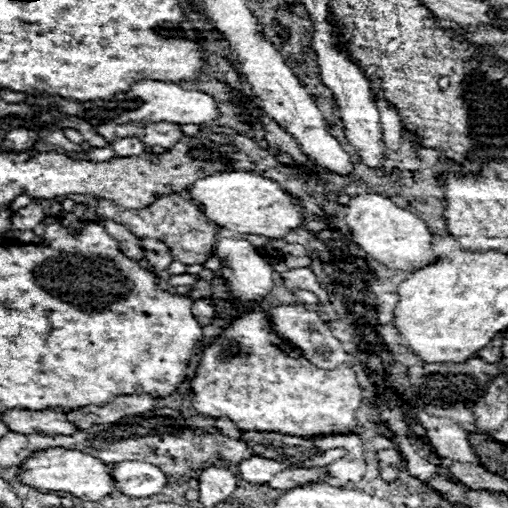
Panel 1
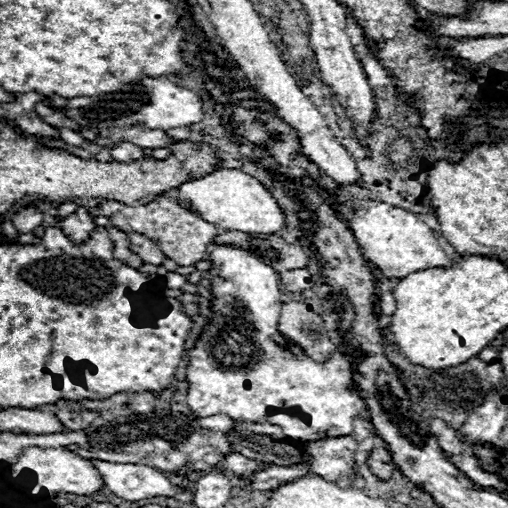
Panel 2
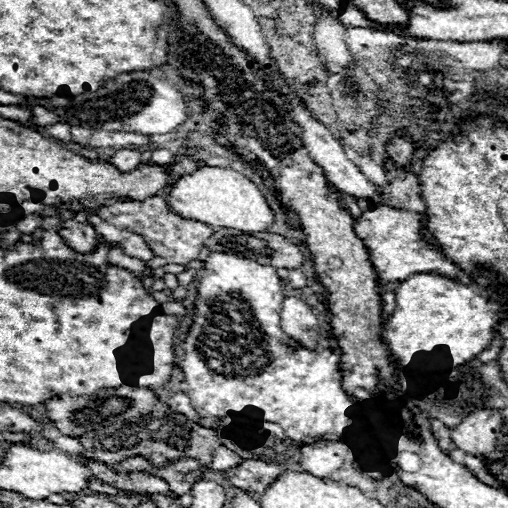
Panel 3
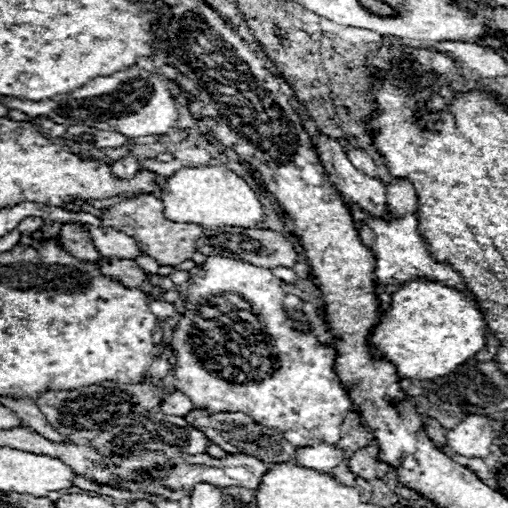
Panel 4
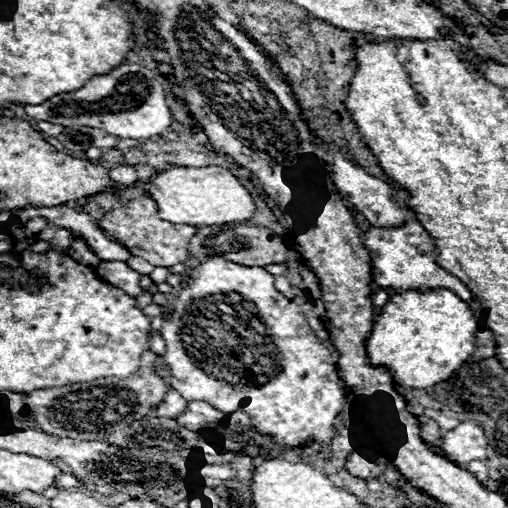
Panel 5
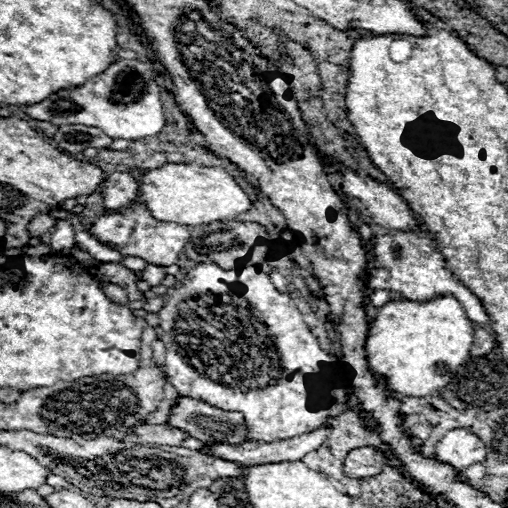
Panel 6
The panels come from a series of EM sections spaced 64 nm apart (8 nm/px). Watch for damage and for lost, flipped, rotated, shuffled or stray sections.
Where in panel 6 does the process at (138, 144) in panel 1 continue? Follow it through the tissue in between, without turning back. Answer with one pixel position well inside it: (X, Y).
(118, 193)

